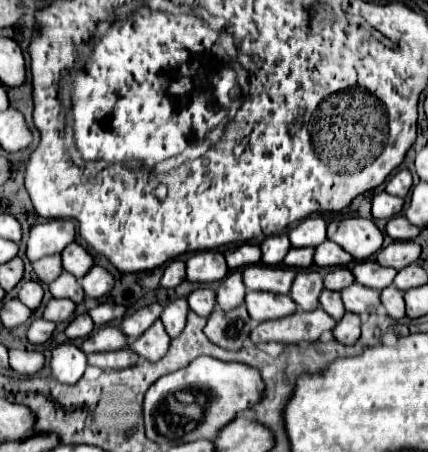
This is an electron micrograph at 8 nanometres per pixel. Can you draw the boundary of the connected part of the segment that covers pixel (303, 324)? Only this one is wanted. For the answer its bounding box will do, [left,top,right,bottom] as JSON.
[251,309,335,345]

